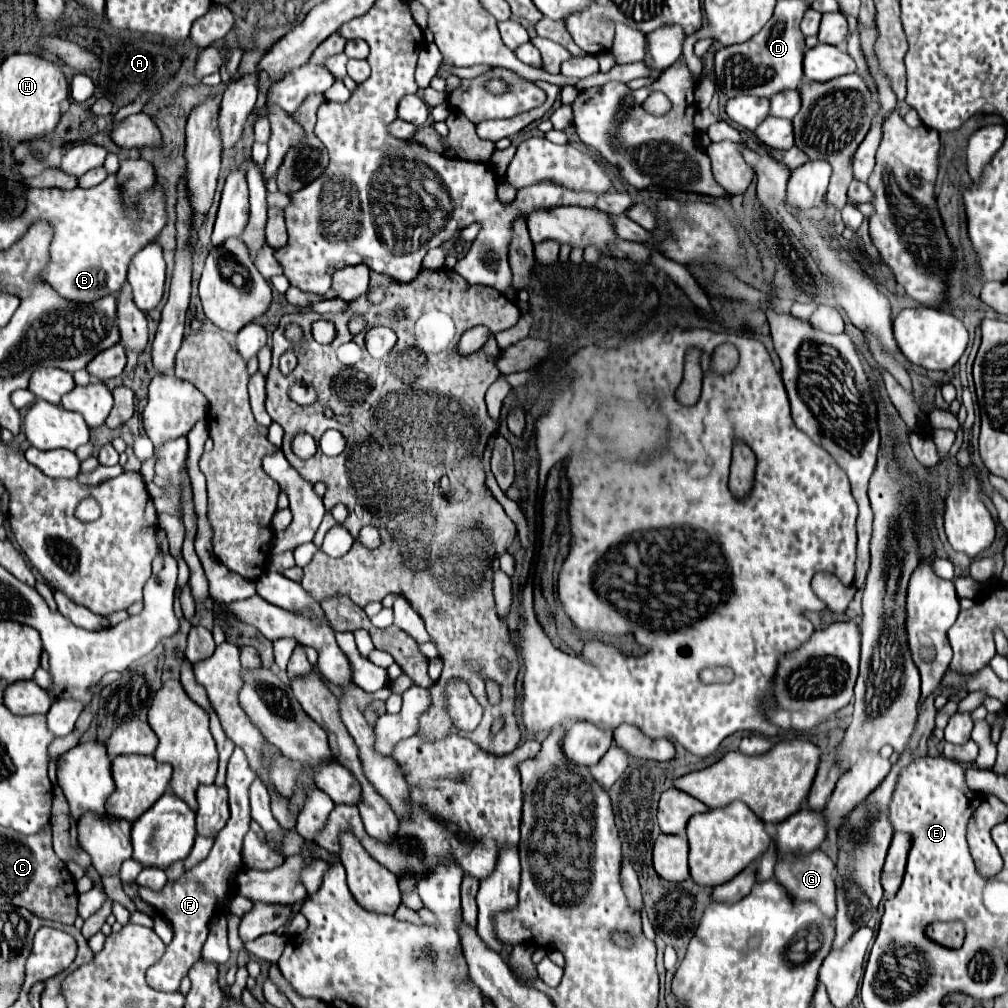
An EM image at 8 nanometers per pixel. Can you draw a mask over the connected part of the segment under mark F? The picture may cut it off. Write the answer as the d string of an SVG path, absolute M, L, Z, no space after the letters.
M240 747L234 749L230 761L228 761L228 775L226 775L226 787L230 795L230 819L226 827L216 835L214 847L210 855L200 861L196 867L186 871L180 879L168 881L162 891L152 891L148 887L138 887L140 899L144 899L148 905L152 905L164 919L170 921L174 929L174 939L168 945L164 957L148 969L148 985L160 991L178 991L180 979L188 973L188 969L200 959L202 945L206 941L206 935L210 931L210 921L222 913L224 903L236 889L236 875L242 871L242 839L250 829L250 785L256 779L256 773L252 773L252 767L248 765L248 759L244 757L244 751Z

